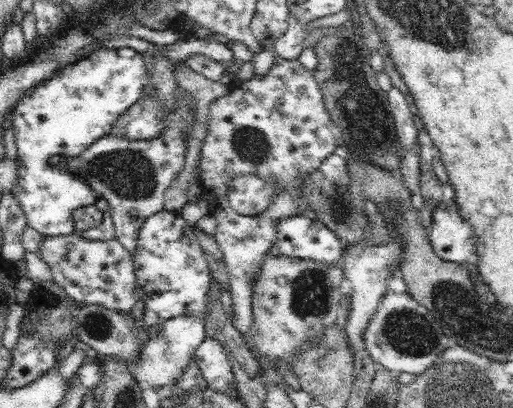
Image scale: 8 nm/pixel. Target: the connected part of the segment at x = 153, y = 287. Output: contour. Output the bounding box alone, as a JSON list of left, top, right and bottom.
[134,211,212,321]

